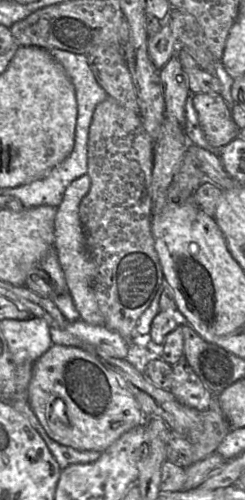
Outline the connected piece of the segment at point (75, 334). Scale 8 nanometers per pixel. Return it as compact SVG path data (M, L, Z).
M80 318L68 321L64 329L51 328L50 335L52 344L76 347L89 344L118 359L127 359L129 354L128 343L118 332L107 326L89 324Z

